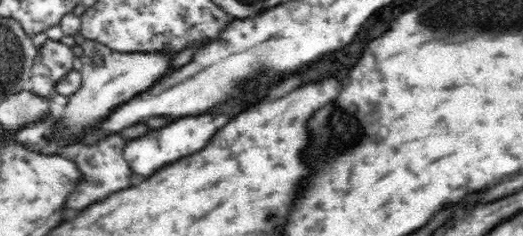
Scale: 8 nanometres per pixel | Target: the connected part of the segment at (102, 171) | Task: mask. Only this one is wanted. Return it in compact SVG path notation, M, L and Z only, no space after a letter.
M120 135L106 137L106 141L102 141L102 145L94 145L94 149L82 147L82 153L78 153L78 157L74 157L74 161L78 163L78 169L82 165L82 173L86 173L86 181L82 181L82 189L78 189L78 193L74 193L74 201L70 201L70 205L74 205L74 209L82 209L90 203L106 199L114 191L130 187L132 169L128 167L122 153L124 153L124 139Z

